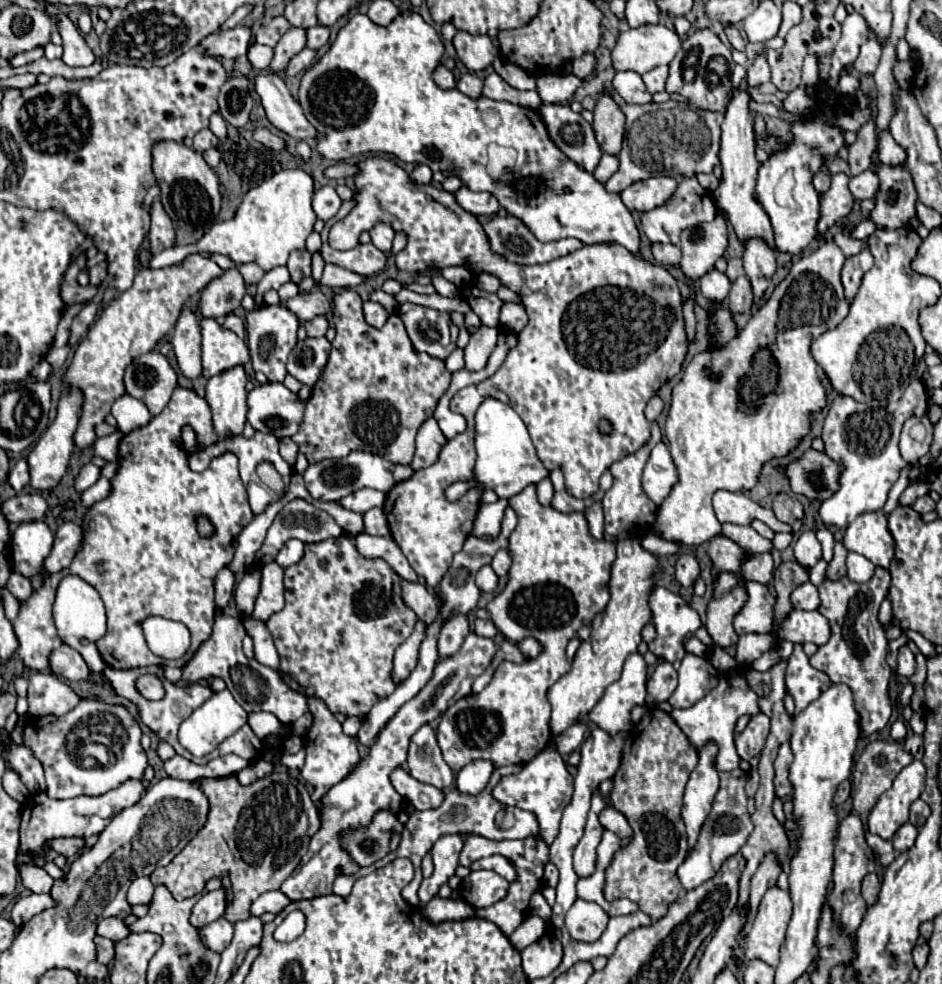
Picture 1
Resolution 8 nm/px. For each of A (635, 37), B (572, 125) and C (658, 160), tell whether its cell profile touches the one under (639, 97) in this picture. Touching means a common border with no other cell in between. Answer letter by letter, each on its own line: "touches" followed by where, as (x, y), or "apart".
A: touches (630, 70)
B: apart
C: touches (633, 104)

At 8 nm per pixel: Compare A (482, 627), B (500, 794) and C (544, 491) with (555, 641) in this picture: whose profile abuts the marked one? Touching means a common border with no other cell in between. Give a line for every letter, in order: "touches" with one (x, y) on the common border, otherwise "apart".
A: touches (494, 625)
B: touches (533, 757)
C: touches (539, 500)

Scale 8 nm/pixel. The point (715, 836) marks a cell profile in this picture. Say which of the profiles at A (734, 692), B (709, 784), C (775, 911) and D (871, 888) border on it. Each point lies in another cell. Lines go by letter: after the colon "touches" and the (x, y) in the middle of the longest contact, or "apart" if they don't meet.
A: touches (728, 771)
B: touches (708, 815)
C: apart
D: apart

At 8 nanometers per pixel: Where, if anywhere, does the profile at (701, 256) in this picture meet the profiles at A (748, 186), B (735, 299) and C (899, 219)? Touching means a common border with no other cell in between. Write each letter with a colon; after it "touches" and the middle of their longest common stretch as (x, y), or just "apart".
A: touches (723, 212)
B: apart
C: apart

